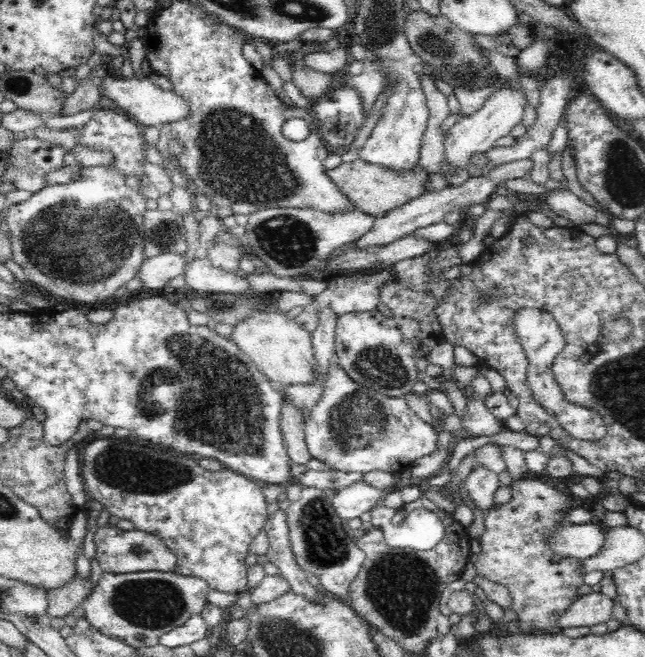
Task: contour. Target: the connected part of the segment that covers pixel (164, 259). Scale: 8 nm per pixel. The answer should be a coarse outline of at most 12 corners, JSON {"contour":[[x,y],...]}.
{"contour":[[185,254],[147,258],[137,274],[142,291],[166,289],[183,274]]}

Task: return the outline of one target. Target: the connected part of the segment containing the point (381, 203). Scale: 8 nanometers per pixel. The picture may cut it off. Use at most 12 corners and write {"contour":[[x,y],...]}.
{"contour":[[362,159],[327,170],[358,210],[384,216],[426,193],[419,164],[395,171]]}

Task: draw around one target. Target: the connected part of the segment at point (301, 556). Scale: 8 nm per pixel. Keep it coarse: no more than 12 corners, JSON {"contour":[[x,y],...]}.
{"contour":[[304,486],[285,514],[296,564],[349,603],[366,555],[332,498]]}

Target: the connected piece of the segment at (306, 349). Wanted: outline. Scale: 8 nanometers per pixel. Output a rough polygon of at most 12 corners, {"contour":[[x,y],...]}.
{"contour":[[256,312],[230,340],[270,383],[312,385],[313,335],[283,313]]}

